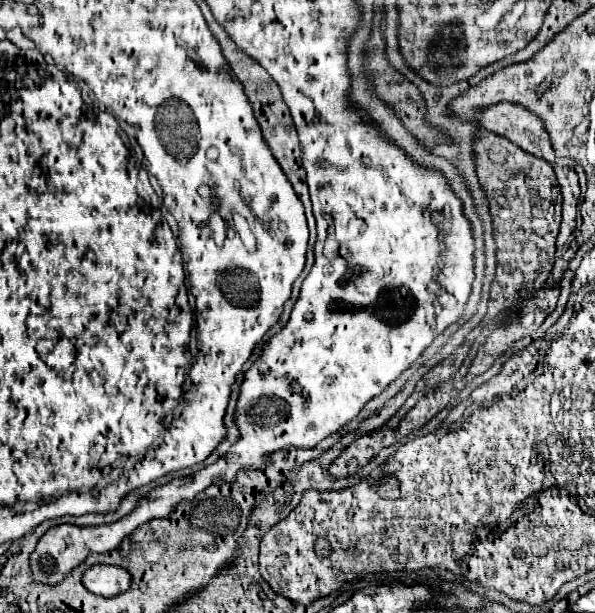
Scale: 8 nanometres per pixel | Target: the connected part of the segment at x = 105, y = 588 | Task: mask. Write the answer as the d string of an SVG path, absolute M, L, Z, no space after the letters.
M97 564L83 574L83 586L97 596L117 596L129 590L129 574L119 566Z

